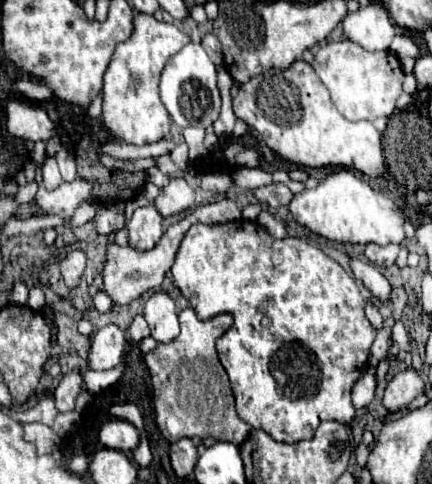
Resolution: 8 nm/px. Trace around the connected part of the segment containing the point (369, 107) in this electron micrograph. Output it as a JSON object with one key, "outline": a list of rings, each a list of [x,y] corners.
{"outline":[[[349,39],[329,41],[323,45],[315,53],[313,69],[317,71],[321,83],[329,89],[331,101],[339,113],[349,121],[373,121],[377,117],[391,117],[403,91],[401,85],[405,73],[399,59],[391,51],[367,51]]]}

